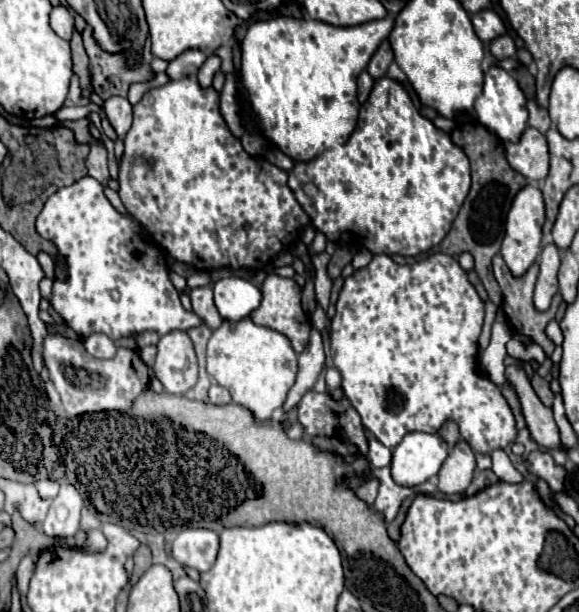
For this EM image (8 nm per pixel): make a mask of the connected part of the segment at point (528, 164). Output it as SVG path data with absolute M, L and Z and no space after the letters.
M527 128L517 144L505 144L507 160L511 168L523 174L527 180L541 180L549 172L549 154L547 154L547 140L545 136L535 130Z

